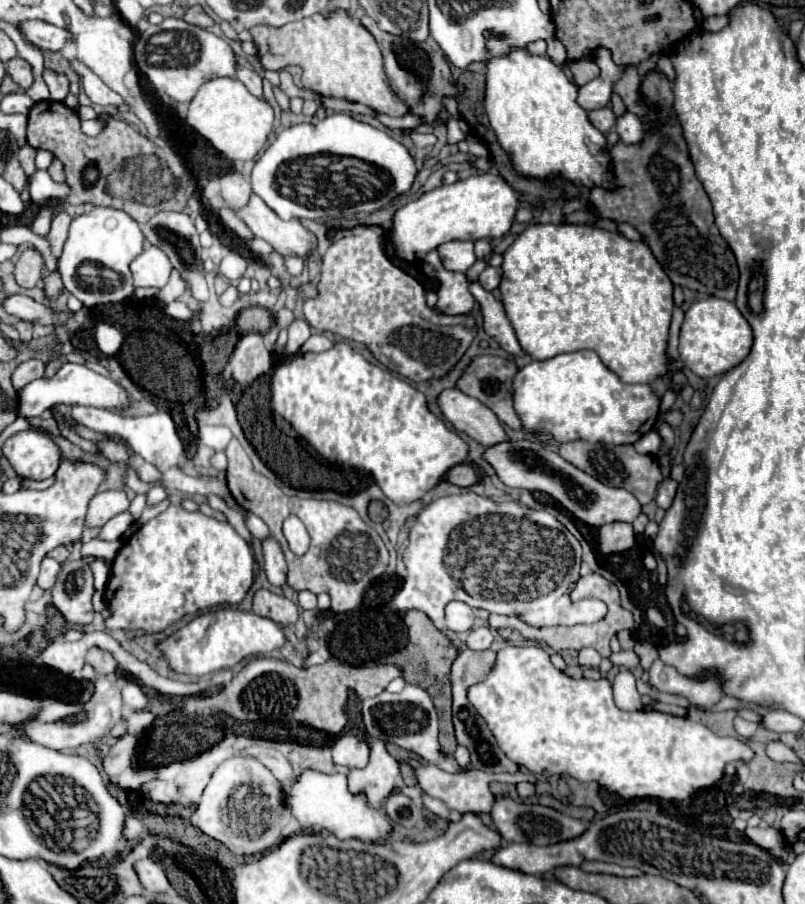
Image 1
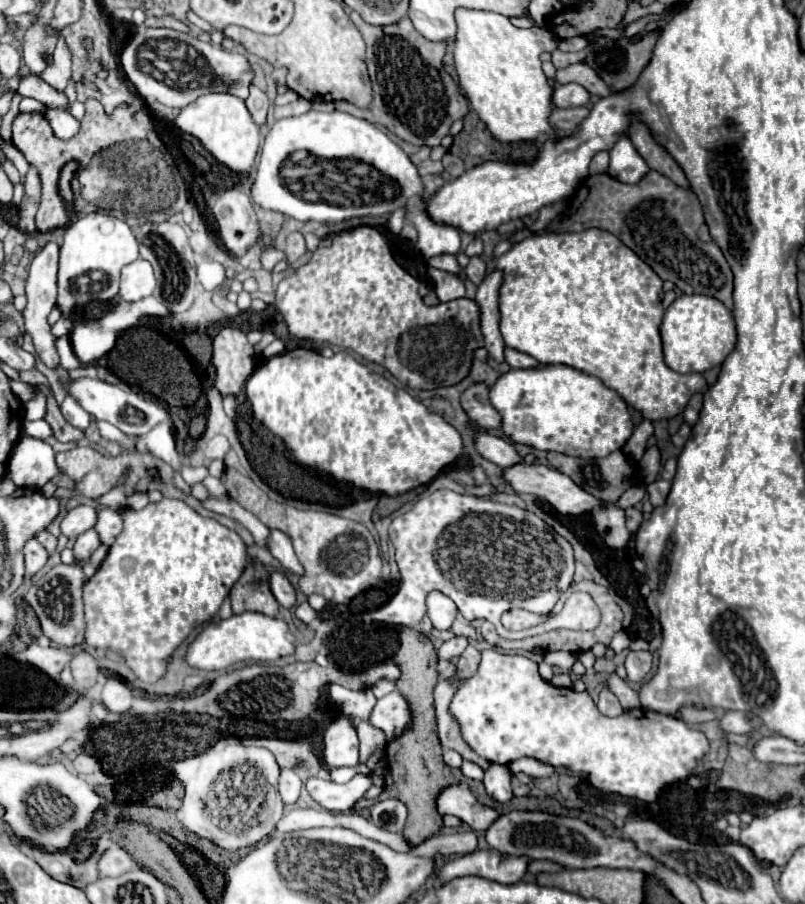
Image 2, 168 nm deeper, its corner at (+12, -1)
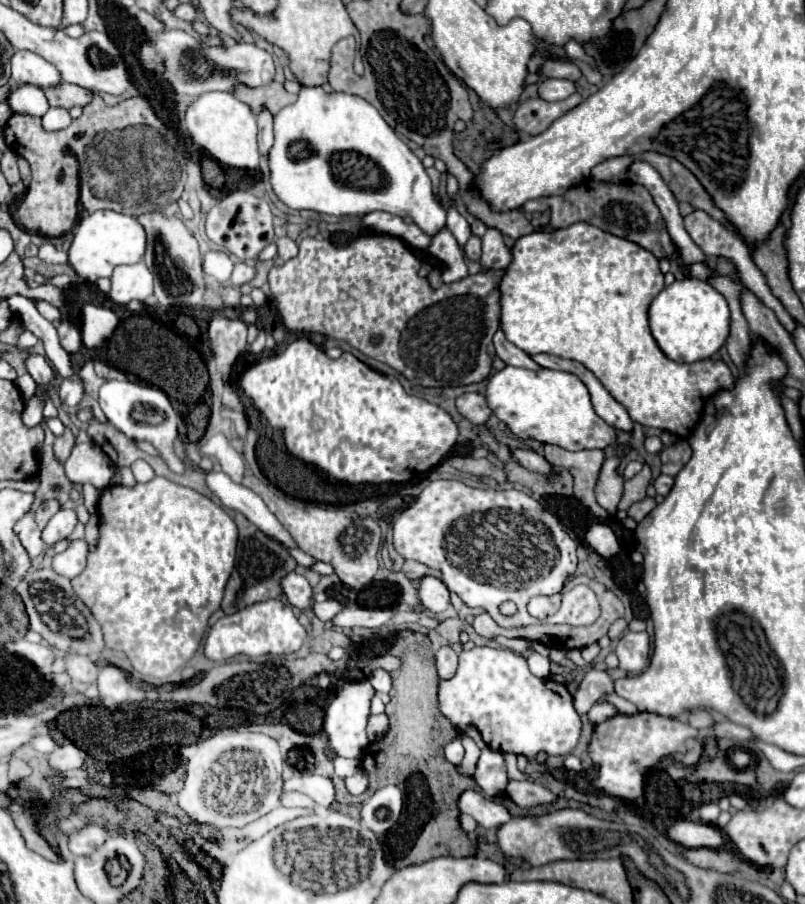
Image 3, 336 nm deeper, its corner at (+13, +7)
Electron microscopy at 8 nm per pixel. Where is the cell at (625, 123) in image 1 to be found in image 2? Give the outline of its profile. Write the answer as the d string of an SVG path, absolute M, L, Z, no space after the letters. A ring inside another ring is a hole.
M621 137L609 151L609 155L609 175L613 175L613 179L621 179L621 183L637 183L637 179L641 179L641 175L649 171L647 163L641 159L641 155L637 155L627 137Z

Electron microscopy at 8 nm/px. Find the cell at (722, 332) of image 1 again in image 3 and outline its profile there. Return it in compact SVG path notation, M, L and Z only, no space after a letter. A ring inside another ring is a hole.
M680 279L664 287L652 301L648 315L658 347L668 359L680 363L710 359L726 343L730 331L730 309L724 295L702 279Z

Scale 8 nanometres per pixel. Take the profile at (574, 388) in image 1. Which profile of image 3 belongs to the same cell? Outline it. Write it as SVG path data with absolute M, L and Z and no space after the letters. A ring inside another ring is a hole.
M504 367L490 377L486 401L496 417L504 421L520 439L554 443L566 451L606 449L616 443L616 429L596 415L590 393L580 377L566 371L528 371L520 367Z

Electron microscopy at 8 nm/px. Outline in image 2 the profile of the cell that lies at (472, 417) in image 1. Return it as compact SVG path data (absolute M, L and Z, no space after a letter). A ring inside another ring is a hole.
M479 429L477 437L475 437L475 445L477 445L477 451L493 461L495 465L507 469L507 467L513 467L517 463L521 463L521 457L519 453L515 451L513 443L507 441L507 439L501 439L501 437L493 437L489 435L485 429Z

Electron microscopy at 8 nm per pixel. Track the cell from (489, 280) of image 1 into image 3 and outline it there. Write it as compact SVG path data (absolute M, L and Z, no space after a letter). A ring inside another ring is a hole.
M470 237L466 247L464 247L464 255L470 259L470 261L478 261L480 259L480 239L478 237Z

